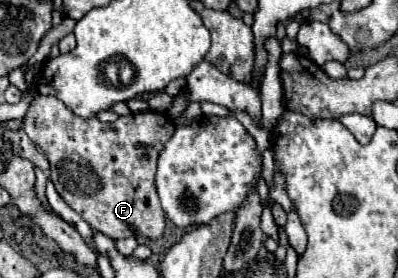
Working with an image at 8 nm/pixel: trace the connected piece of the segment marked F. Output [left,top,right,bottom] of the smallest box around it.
[22,94,176,240]

